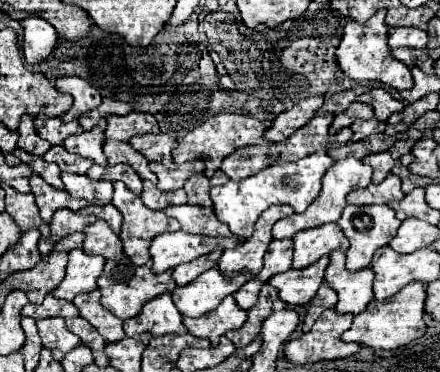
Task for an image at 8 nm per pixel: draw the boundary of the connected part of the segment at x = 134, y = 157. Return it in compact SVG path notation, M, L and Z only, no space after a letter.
M105 140L103 144L103 152L107 156L109 164L131 164L135 168L135 172L143 178L143 180L151 180L155 182L155 174L149 170L149 162L145 160L145 156L141 156L141 152L135 152L129 142L121 142L121 140Z

